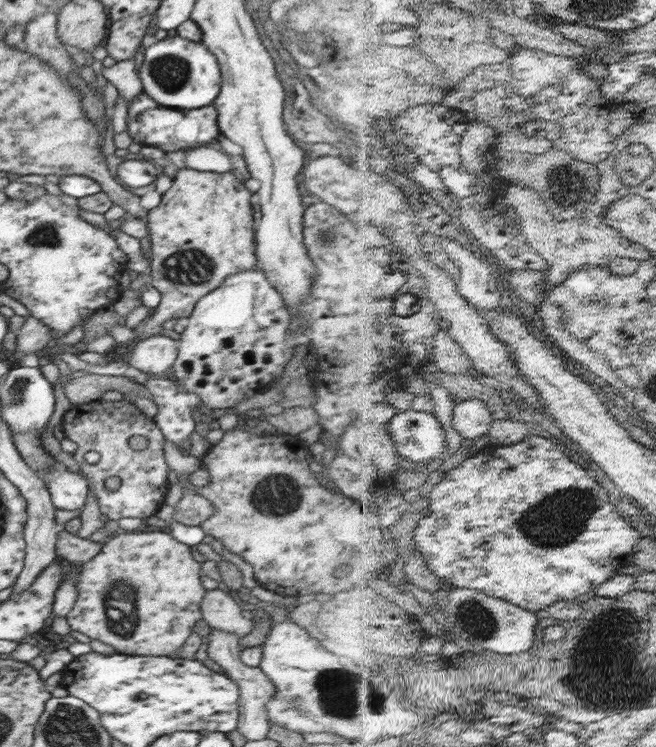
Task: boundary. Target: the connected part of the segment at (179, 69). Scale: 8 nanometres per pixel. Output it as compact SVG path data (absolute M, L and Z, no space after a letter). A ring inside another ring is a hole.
M175 35L151 44L144 52L139 70L143 93L160 106L171 109L197 109L212 105L222 90L221 70L217 58L202 42Z

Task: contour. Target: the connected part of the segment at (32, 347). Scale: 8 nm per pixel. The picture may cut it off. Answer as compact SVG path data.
M32 315L24 319L22 328L17 332L16 350L12 352L17 363L20 362L22 356L42 351L48 341L58 337L55 332L50 333L42 322Z

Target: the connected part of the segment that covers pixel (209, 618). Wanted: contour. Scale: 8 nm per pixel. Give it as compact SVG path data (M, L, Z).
M214 589L206 591L203 596L200 605L202 619L204 619L212 629L223 630L240 638L251 632L254 626L254 622L249 613L244 612L240 608L240 604L230 597L227 592L221 589Z

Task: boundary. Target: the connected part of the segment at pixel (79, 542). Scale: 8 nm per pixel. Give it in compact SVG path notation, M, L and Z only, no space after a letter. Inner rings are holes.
M62 530L57 534L56 554L67 565L82 566L100 552L103 542L94 542Z

